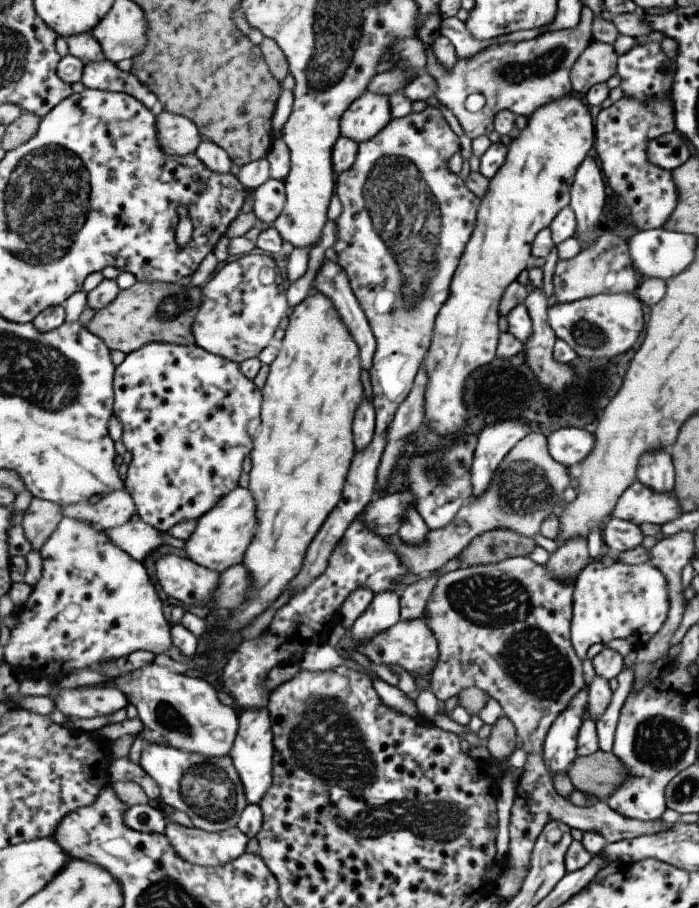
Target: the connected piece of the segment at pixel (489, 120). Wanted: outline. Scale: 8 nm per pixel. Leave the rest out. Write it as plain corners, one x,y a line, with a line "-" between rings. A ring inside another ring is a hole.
583,6
581,22
577,28
540,33
537,37
528,41
491,45
470,59
457,60
451,72
447,72
439,64
437,56
431,50
431,54
429,54
429,70
435,74
434,77
438,80
437,100
454,114
461,124
464,134
470,139
483,136
483,134
489,136
493,130
496,130
494,127
495,116
502,110
512,110
516,115
523,115
526,118
533,116
539,109
549,105
550,102
559,101
560,98
575,93
571,80
571,71
581,54
593,42
591,28
593,28
593,18
595,17
592,8
-
475,92
482,94
486,103
480,111
469,112
465,102

